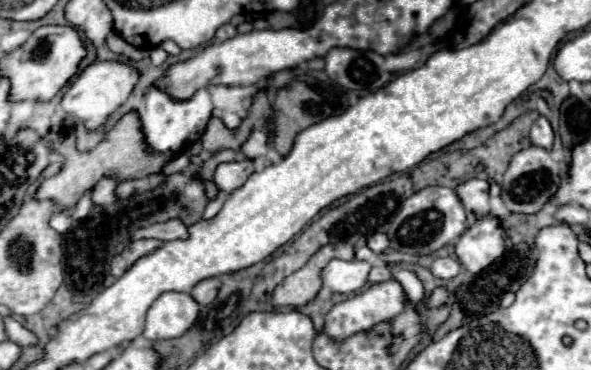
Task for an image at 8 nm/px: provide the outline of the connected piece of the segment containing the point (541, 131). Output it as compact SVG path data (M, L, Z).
M538 117L532 125L532 131L530 131L530 139L534 145L538 147L544 147L544 149L552 149L552 143L554 143L554 131L550 127L550 121L546 117Z

